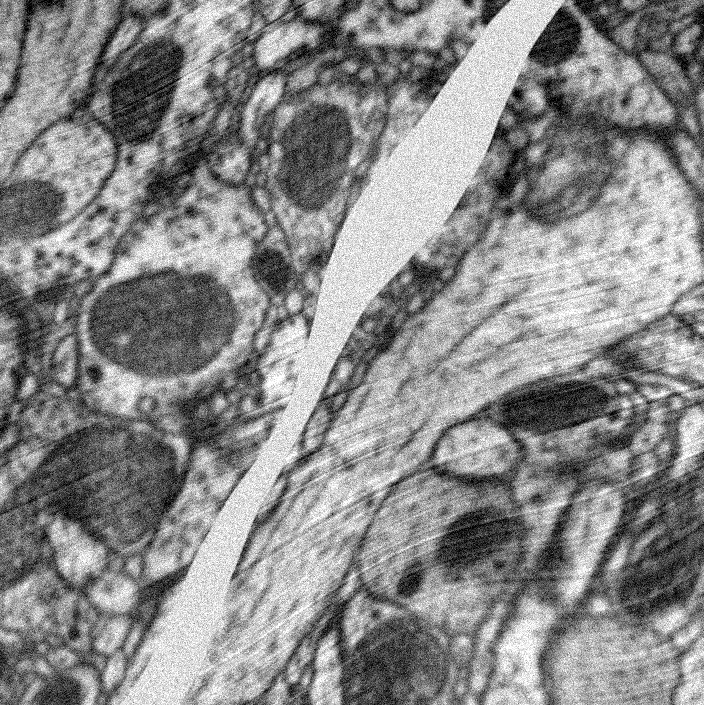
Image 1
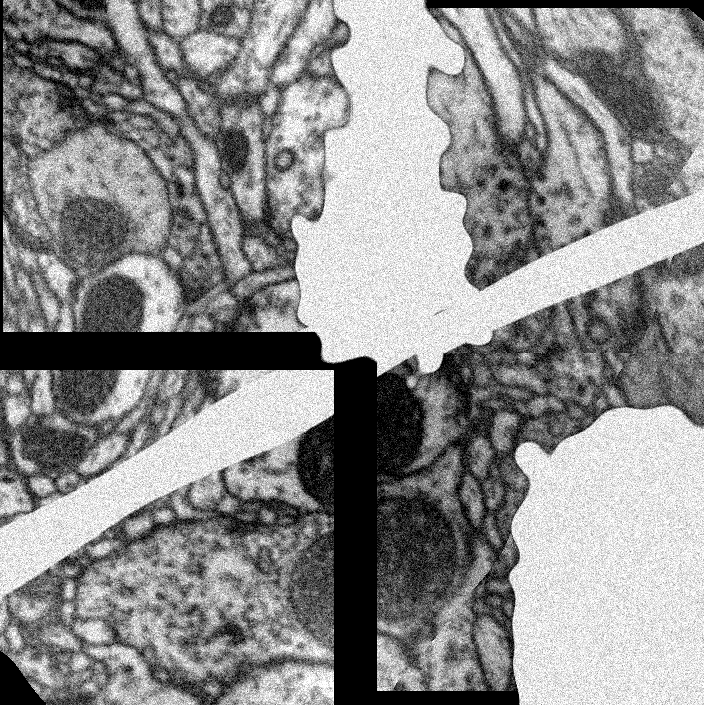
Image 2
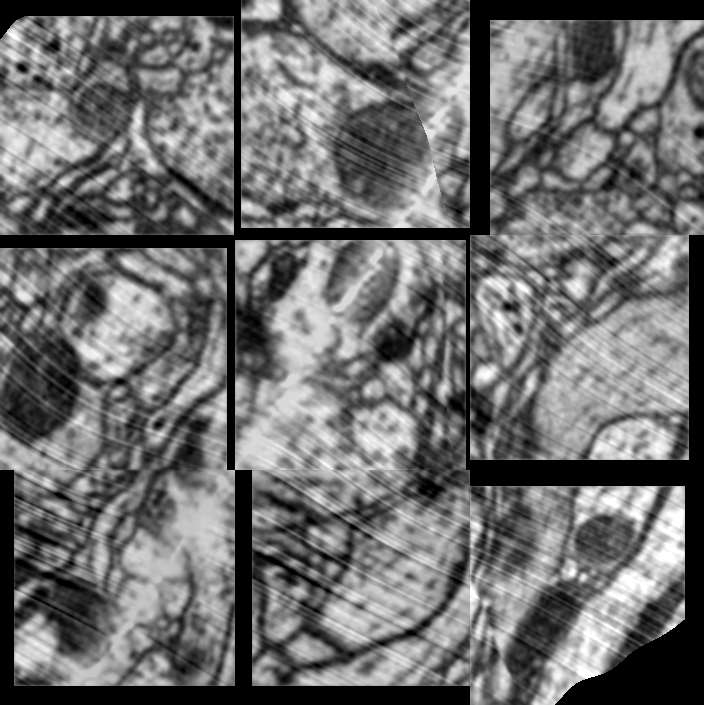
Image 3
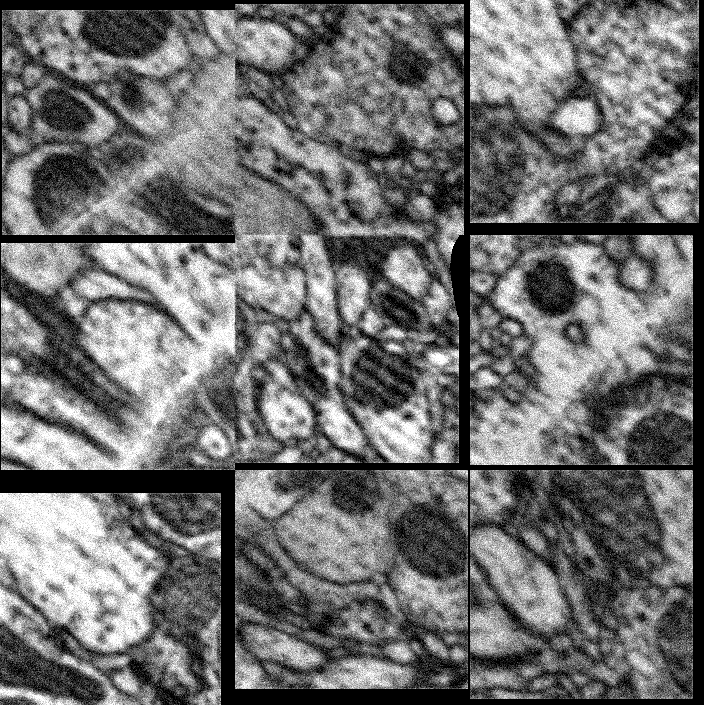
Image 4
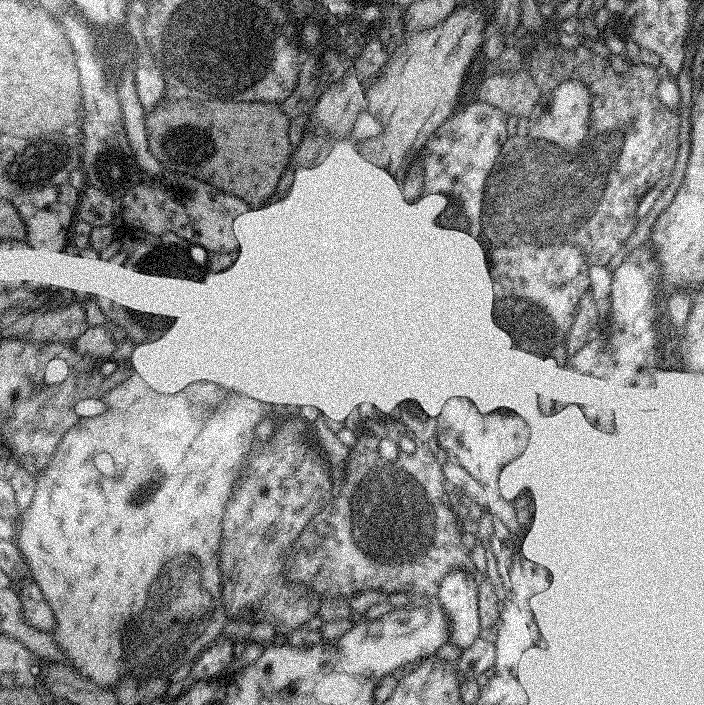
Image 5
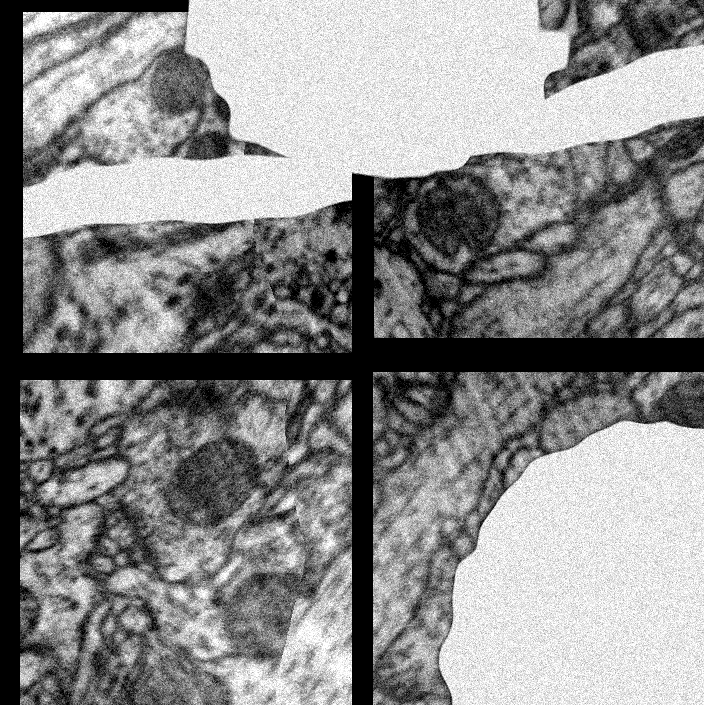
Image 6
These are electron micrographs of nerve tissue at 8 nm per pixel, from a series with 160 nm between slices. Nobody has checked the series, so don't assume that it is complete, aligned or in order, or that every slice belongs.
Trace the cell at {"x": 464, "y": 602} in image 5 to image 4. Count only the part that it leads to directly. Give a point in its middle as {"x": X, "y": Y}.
{"x": 266, "y": 46}

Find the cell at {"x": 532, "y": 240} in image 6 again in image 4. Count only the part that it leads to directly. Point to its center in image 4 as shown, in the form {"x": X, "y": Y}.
{"x": 357, "y": 676}

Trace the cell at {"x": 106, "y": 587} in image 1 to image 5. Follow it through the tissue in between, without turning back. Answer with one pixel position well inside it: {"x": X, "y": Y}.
{"x": 516, "y": 92}

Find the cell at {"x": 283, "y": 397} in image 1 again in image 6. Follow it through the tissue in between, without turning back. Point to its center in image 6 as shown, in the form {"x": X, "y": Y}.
{"x": 384, "y": 292}

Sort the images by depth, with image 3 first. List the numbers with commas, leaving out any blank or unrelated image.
3, 2, 4, 6, 5, 1

